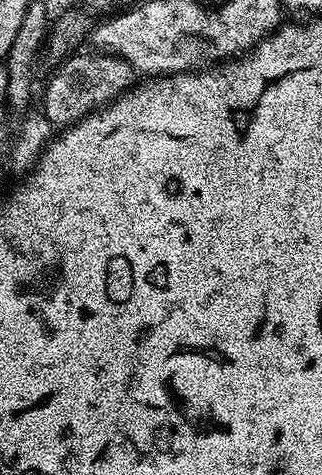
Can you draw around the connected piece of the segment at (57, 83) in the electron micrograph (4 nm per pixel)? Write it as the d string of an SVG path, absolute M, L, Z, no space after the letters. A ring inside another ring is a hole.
M89 51L83 57L70 55L50 77L46 85L44 112L51 126L69 127L115 101L135 84L133 67L124 59L109 56L101 51ZM135 80L135 81L134 81ZM134 81L134 82L133 82Z

